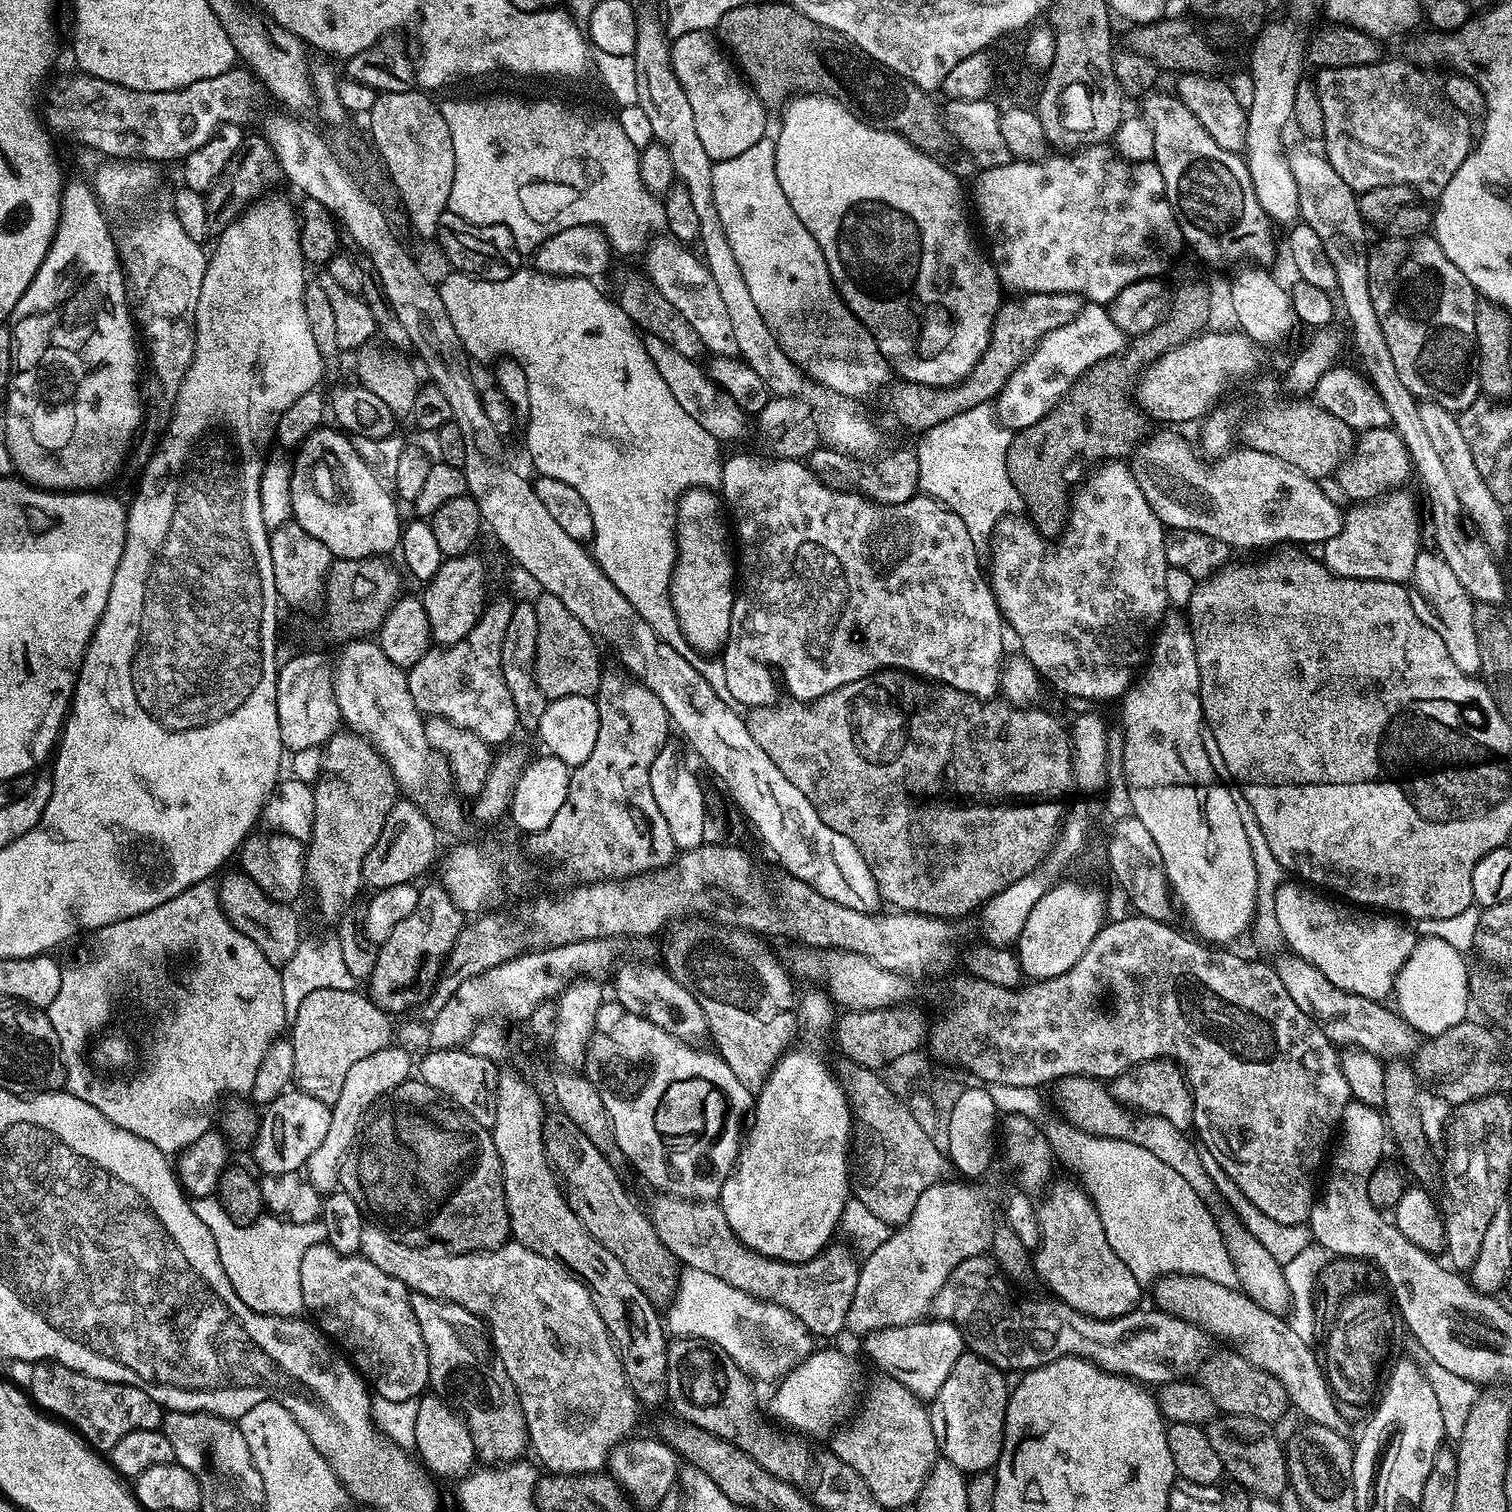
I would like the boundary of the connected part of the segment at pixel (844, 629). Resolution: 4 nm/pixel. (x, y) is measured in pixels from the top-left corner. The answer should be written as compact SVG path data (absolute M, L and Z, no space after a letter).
M756 456L727 457L722 470L722 500L730 509L735 535L737 532L744 543L744 564L742 560L742 575L738 580L736 601L730 618L730 634L727 644L722 649L722 663L729 697L737 705L759 705L760 683L768 676L767 670L764 669L767 664L773 664L784 675L784 684L788 687L787 695L794 700L817 700L822 698L822 694L830 694L830 690L838 690L844 684L854 682L863 676L871 676L872 673L885 668L899 668L902 672L911 672L933 682L948 684L951 688L969 692L972 696L995 697L1000 692L1000 674L1006 651L1006 625L982 564L980 568L980 556L976 553L979 552L978 546L970 538L962 518L958 518L958 514L951 512L933 496L923 494L912 496L901 504L888 504L888 510L882 510L882 504L880 510L874 510L864 506L868 501L867 496L821 480L807 463L800 461L799 464L796 460L784 460L788 458L776 459L780 460L759 460Z

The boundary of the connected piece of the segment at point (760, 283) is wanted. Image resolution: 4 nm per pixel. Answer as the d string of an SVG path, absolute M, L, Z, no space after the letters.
M775 139L759 140L750 146L750 150L738 154L738 158L719 161L712 170L712 202L720 215L720 224L724 227L742 278L750 290L750 298L764 319L764 325L776 336L780 348L792 363L810 379L834 390L839 396L861 398L884 383L887 385L890 377L888 359L880 353L863 322L845 306L832 283L832 275L818 242L814 242L810 230L802 226L798 214L794 214L790 202L786 202L786 194L782 194L782 186L778 186Z

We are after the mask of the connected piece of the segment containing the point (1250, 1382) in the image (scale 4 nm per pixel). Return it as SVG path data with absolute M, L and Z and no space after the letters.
M1235 1350L1227 1351L1216 1352L1213 1356L1211 1353L1198 1368L1198 1373L1200 1372L1198 1383L1204 1387L1206 1394L1210 1394L1210 1398L1221 1413L1276 1422L1284 1411L1289 1411L1290 1405L1286 1390L1282 1386L1282 1382L1278 1382L1278 1378L1274 1378L1274 1374L1266 1374L1266 1370L1254 1366Z

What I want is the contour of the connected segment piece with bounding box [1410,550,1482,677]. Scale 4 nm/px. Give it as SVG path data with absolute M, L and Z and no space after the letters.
M1422 550L1416 559L1410 581L1410 606L1414 606L1414 614L1418 614L1434 634L1442 637L1454 666L1458 666L1462 674L1475 677L1482 666L1482 654L1478 650L1478 634L1474 630L1474 600L1443 557L1435 551Z

